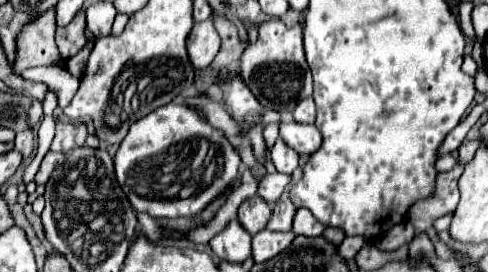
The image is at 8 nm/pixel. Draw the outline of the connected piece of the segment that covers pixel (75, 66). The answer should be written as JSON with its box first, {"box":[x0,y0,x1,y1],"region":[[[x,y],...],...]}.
{"box":[66,40,94,80],"region":[[[88,40],[88,42],[86,42],[86,46],[84,46],[78,54],[74,54],[72,58],[68,58],[68,60],[66,60],[66,70],[68,70],[68,72],[72,72],[72,76],[76,76],[78,80],[82,80],[82,78],[84,78],[86,64],[88,64],[88,58],[90,58],[90,54],[92,54],[92,48],[94,48],[94,42],[92,42],[92,40]]]}

